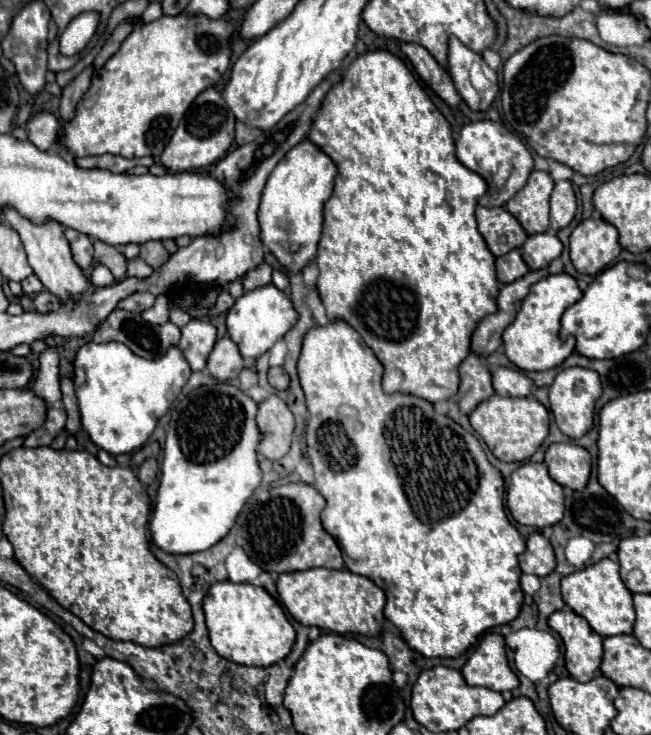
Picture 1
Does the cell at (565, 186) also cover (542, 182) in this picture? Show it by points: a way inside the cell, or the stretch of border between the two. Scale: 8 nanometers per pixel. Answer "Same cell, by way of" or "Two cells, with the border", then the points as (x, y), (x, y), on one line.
Two cells, with the border (550, 231), (549, 202), (552, 191), (554, 190), (555, 182)

